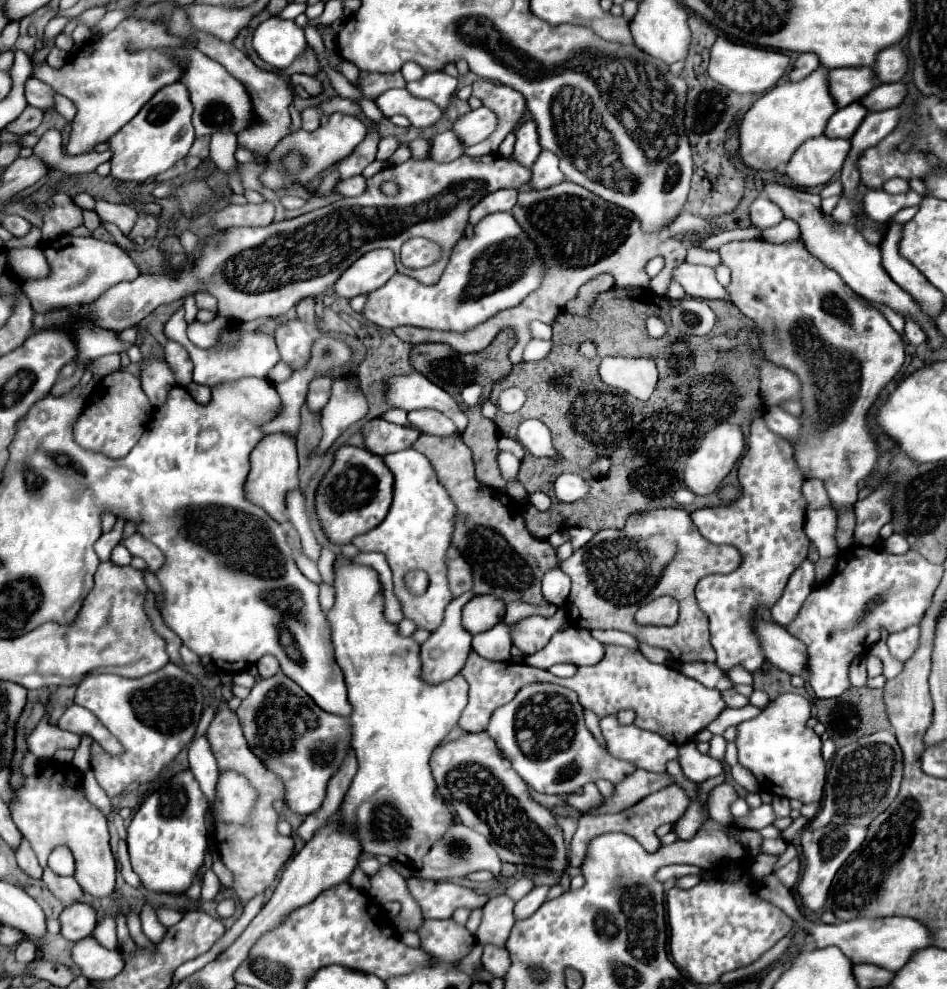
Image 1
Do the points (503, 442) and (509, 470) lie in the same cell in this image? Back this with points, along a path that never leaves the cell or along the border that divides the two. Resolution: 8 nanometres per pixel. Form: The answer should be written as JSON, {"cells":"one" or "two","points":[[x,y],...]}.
{"cells":"two","points":[[500,451],[512,452],[514,456],[521,461]]}

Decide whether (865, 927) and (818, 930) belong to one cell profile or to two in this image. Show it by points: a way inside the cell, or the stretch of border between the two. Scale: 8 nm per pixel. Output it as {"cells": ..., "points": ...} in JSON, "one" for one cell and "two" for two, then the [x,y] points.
{"cells":"one","points":[[841,933]]}

